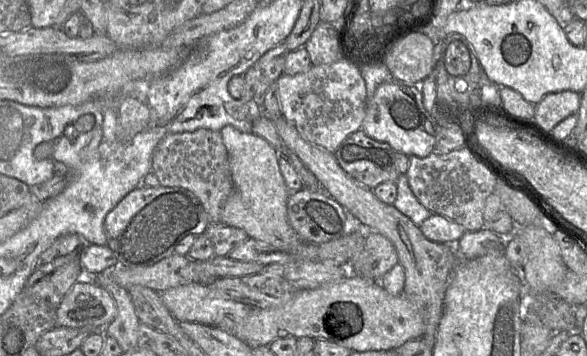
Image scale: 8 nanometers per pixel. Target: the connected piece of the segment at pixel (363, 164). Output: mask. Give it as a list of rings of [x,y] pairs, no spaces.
[[[359,129],[339,145],[335,157],[348,175],[373,190],[383,182],[397,181],[400,173],[394,152],[389,144],[375,140]]]

